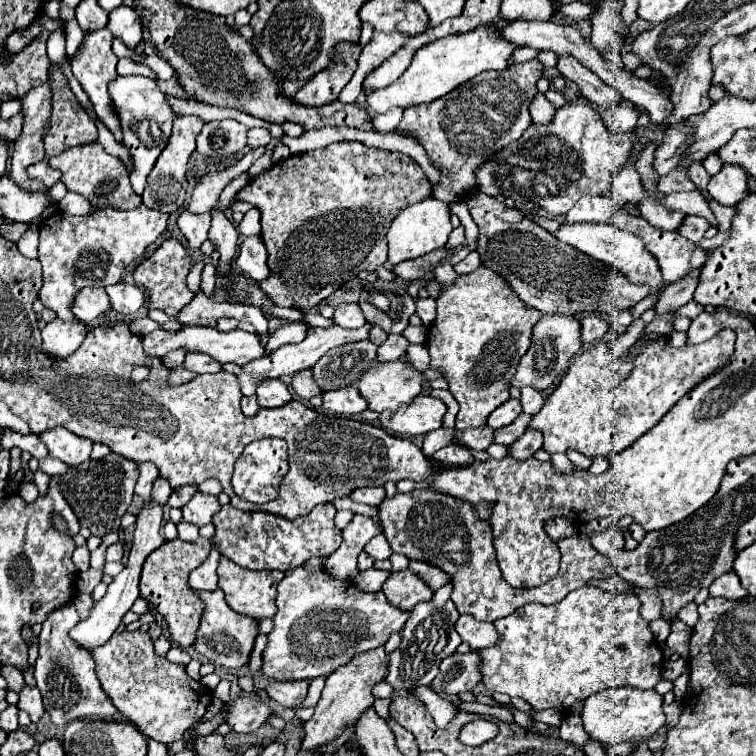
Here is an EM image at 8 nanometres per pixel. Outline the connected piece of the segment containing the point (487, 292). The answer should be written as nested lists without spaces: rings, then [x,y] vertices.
[[[484,266],[472,274],[458,276],[454,284],[442,286],[436,304],[438,316],[428,328],[426,340],[430,368],[444,374],[452,396],[460,404],[456,428],[486,426],[488,416],[510,398],[510,380],[528,350],[532,324],[536,324],[542,312],[524,304],[500,276]]]

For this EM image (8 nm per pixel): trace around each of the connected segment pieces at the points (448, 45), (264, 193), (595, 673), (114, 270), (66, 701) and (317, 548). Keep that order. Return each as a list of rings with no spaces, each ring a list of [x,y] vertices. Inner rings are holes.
[[[484,26],[468,32],[468,34],[454,34],[440,40],[434,40],[422,48],[418,48],[412,56],[412,64],[406,68],[406,72],[390,86],[382,90],[374,90],[366,98],[366,110],[370,116],[386,114],[390,108],[408,108],[424,102],[432,102],[454,88],[458,88],[462,82],[474,78],[480,72],[486,70],[504,70],[508,66],[508,58],[516,46],[508,40],[486,34]]]
[[[334,142],[330,146],[288,156],[282,162],[260,172],[250,180],[238,198],[256,206],[262,214],[262,242],[268,250],[270,276],[260,282],[262,290],[268,292],[274,304],[312,310],[346,282],[354,280],[362,270],[376,270],[386,262],[386,230],[402,208],[408,208],[424,198],[428,198],[432,186],[422,172],[420,164],[410,156],[400,152],[388,152],[380,148],[370,148],[362,142]]]
[[[584,586],[572,590],[562,602],[552,606],[526,604],[510,616],[496,620],[494,626],[498,628],[498,644],[478,650],[482,660],[482,684],[492,692],[508,694],[512,698],[518,696],[536,710],[556,708],[566,714],[576,700],[586,700],[594,692],[616,686],[646,690],[654,688],[662,678],[660,648],[656,646],[656,640],[652,642],[654,636],[648,628],[648,622],[640,616],[640,600],[630,594]]]
[[[140,204],[134,210],[92,210],[86,216],[72,216],[54,212],[40,226],[38,260],[42,262],[44,286],[40,302],[54,310],[64,322],[78,322],[72,314],[76,294],[84,286],[110,286],[118,284],[124,268],[134,262],[146,246],[150,246],[166,228],[168,214]]]
[[[68,602],[68,604],[60,606],[60,608],[52,610],[48,614],[48,618],[44,620],[44,624],[42,624],[40,652],[38,652],[38,660],[34,664],[34,678],[36,678],[36,686],[40,688],[40,694],[42,694],[42,700],[44,700],[44,708],[50,714],[50,722],[56,728],[66,728],[74,720],[114,720],[114,722],[120,722],[122,714],[116,710],[116,706],[112,704],[112,700],[102,690],[100,680],[96,678],[96,672],[94,672],[94,660],[92,660],[90,652],[84,650],[84,648],[80,648],[80,646],[76,646],[68,638],[70,628],[74,628],[78,624],[78,620],[80,618],[78,618],[76,606],[72,602]]]
[[[232,504],[222,506],[214,516],[218,550],[236,564],[250,570],[292,570],[312,556],[330,556],[340,546],[340,530],[334,528],[334,506],[318,504],[310,514],[296,520],[284,520],[268,512],[244,512]]]

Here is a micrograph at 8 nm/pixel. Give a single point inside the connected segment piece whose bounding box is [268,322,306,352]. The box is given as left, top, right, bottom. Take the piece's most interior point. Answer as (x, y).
(293, 332)

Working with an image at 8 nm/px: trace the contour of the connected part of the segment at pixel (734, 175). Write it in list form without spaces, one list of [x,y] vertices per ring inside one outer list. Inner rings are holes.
[[[724,164],[722,170],[712,176],[706,192],[720,204],[734,206],[748,196],[748,174],[744,166],[738,164]]]

